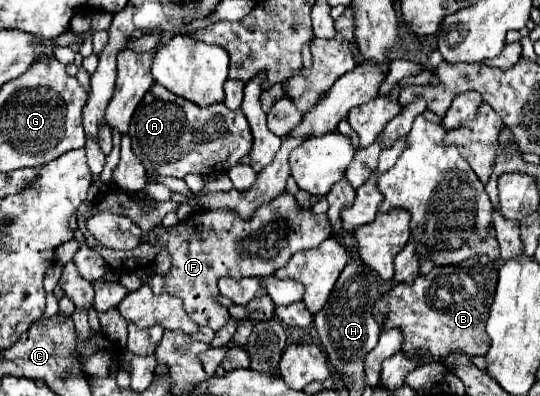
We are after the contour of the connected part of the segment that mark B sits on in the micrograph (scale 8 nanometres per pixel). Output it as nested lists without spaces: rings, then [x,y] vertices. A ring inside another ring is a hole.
[[[473,256],[463,264],[435,266],[427,276],[417,276],[413,284],[397,284],[375,306],[375,320],[385,328],[403,330],[403,352],[419,350],[435,362],[451,350],[463,350],[469,356],[485,356],[491,340],[485,332],[489,306],[497,288],[497,266],[489,256]]]

